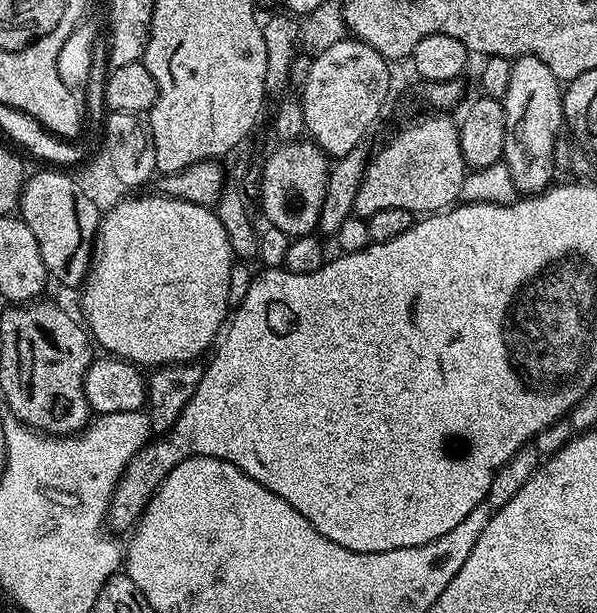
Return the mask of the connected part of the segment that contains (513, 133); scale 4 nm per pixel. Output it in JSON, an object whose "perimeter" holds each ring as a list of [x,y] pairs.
{"perimeter":[[[519,55],[512,60],[509,91],[505,91],[501,99],[505,111],[502,162],[509,167],[509,175],[513,175],[513,183],[520,194],[541,193],[551,188],[556,180],[553,147],[561,140],[559,132],[565,129],[563,91],[564,86],[541,59]]]}

